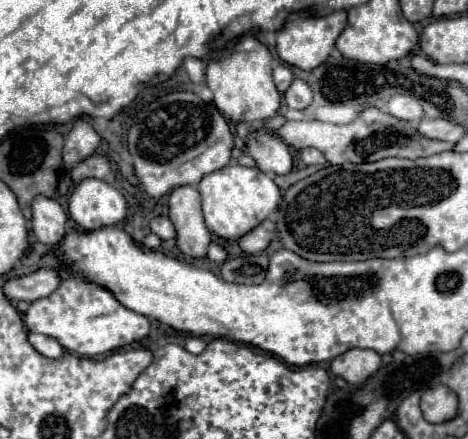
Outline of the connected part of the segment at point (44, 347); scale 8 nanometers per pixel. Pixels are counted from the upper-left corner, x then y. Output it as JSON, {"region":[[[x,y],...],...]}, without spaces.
{"region":[[[29,333],[27,339],[29,339],[29,343],[31,343],[41,355],[45,355],[45,357],[61,357],[61,355],[63,355],[63,347],[61,347],[55,339],[51,339],[51,337],[47,337],[47,335]]]}

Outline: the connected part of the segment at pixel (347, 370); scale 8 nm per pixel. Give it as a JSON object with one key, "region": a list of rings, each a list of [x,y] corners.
{"region":[[[349,349],[331,361],[331,371],[345,381],[359,385],[367,375],[373,375],[381,367],[381,357],[373,349]]]}

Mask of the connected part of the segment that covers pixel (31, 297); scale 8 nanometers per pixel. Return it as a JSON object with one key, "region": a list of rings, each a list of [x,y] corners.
{"region":[[[39,269],[31,275],[7,279],[3,283],[3,295],[9,301],[35,301],[51,295],[55,287],[61,283],[57,269]]]}

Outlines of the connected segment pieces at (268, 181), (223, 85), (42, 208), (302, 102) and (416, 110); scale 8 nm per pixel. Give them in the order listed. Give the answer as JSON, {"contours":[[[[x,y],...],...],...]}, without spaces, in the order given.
{"contours":[[[[229,163],[223,169],[211,171],[203,175],[203,179],[197,185],[201,199],[203,199],[203,217],[209,231],[223,239],[239,239],[239,235],[245,235],[251,231],[251,227],[259,225],[275,207],[279,205],[281,193],[275,181],[265,175],[257,167],[243,167],[239,163]]],[[[243,35],[237,39],[233,49],[207,65],[207,85],[215,95],[215,105],[221,113],[229,115],[233,123],[257,123],[269,119],[277,113],[281,105],[281,95],[275,89],[271,77],[271,53],[253,35]]],[[[37,195],[33,199],[31,227],[33,227],[37,241],[41,241],[43,245],[49,245],[49,247],[57,245],[65,237],[65,223],[67,223],[67,215],[57,201],[53,201],[45,195]]],[[[293,79],[291,87],[285,93],[285,103],[291,109],[305,109],[313,101],[313,91],[303,79]]],[[[393,95],[389,99],[387,111],[393,117],[403,119],[403,121],[415,121],[415,119],[423,117],[423,109],[419,107],[419,101],[415,97],[411,97],[411,95]]]]}

